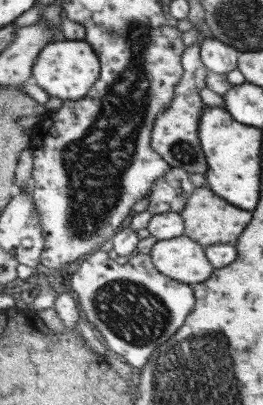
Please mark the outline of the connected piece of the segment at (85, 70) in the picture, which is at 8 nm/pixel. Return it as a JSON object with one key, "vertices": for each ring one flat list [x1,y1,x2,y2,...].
{"vertices":[[85,39,83,41,59,41,47,44,38,53,32,76,51,95,63,101,78,101,86,97,102,72,98,53]]}

